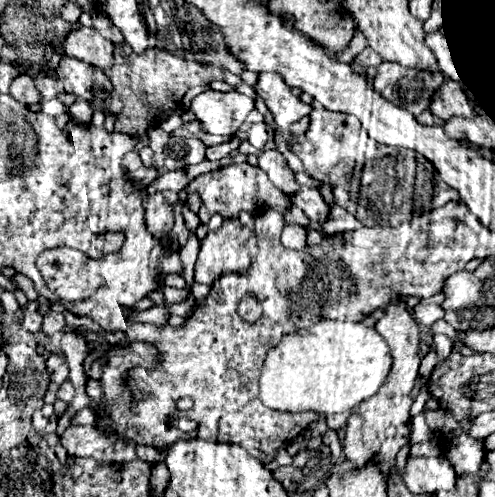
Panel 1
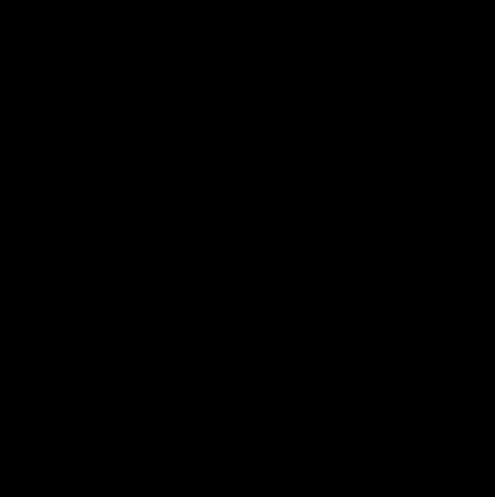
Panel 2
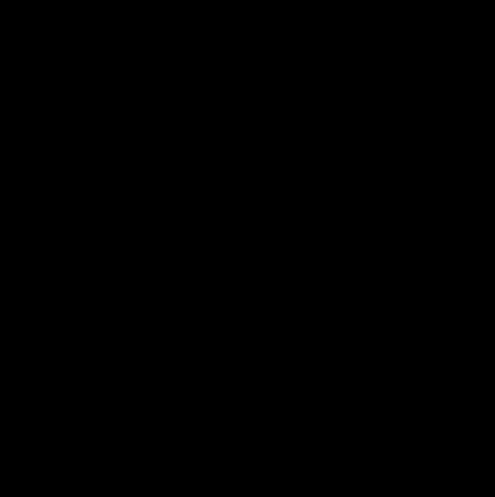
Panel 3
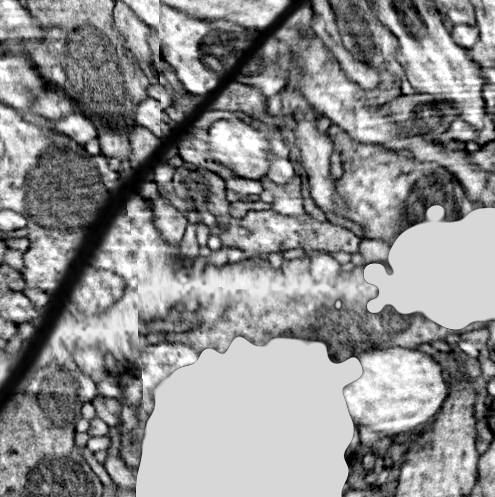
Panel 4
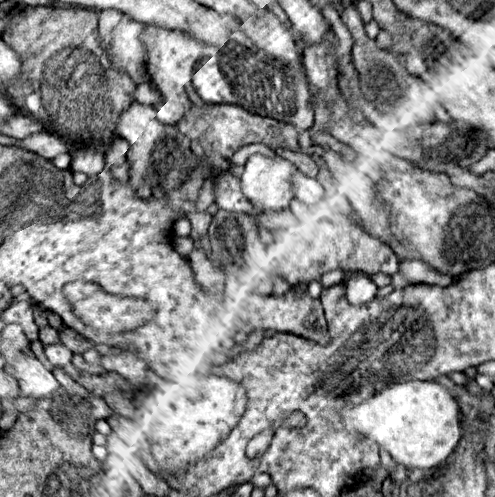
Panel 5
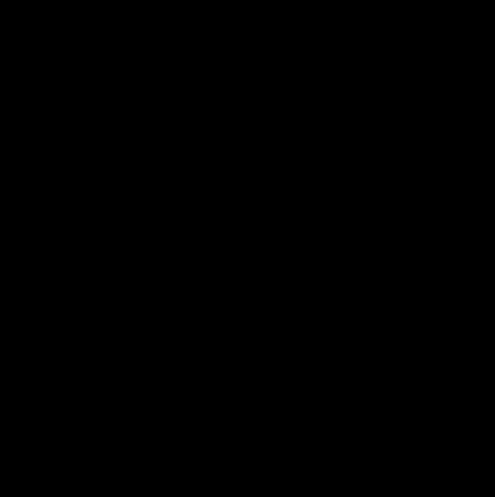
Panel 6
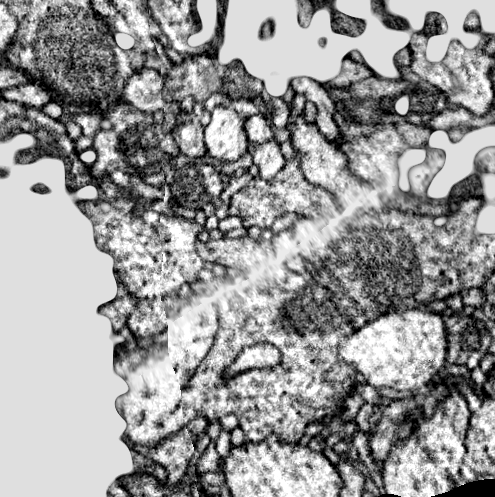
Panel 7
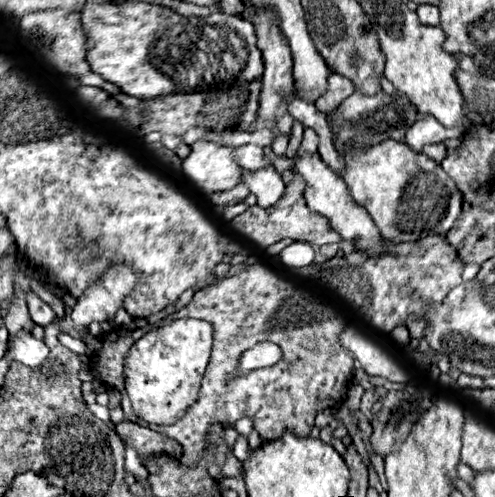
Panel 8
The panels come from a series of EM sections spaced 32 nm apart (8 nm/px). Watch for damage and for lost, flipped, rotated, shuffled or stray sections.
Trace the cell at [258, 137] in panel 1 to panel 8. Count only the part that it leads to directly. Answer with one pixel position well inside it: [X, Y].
[248, 158]

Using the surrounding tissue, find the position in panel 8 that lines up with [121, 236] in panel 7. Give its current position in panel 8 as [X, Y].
[129, 186]

